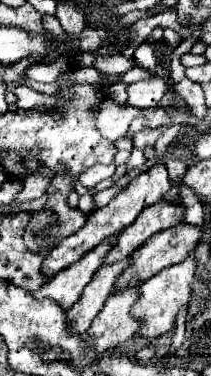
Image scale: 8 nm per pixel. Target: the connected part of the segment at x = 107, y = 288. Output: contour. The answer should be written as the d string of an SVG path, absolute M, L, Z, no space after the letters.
M129 258L119 260L111 266L101 266L95 272L95 278L85 286L79 302L75 302L67 310L67 320L69 320L69 334L83 334L93 318L99 314L103 308L103 302L113 294L113 284L119 278L121 270L129 266Z

